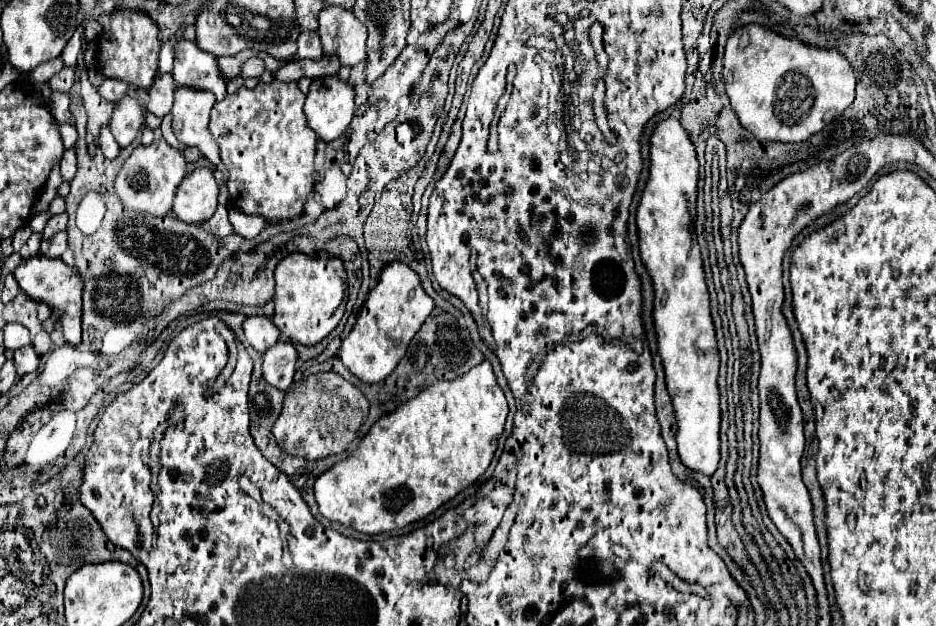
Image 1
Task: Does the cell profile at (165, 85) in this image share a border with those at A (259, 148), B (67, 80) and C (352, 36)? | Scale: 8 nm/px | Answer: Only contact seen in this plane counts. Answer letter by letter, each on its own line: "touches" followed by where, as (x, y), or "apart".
A: apart
B: apart
C: apart

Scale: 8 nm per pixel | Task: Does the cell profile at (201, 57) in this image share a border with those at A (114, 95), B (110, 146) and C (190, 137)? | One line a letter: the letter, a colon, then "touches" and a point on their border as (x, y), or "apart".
A: apart
B: apart
C: touches (198, 89)

